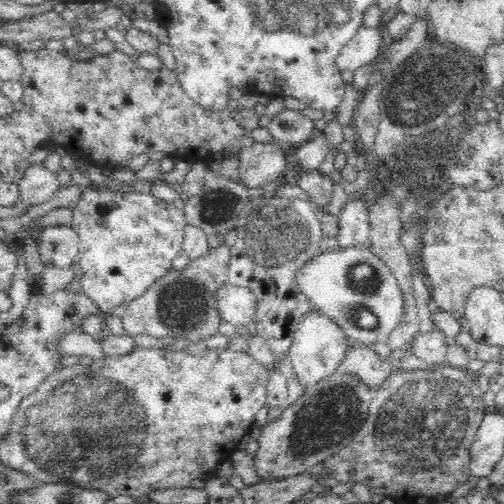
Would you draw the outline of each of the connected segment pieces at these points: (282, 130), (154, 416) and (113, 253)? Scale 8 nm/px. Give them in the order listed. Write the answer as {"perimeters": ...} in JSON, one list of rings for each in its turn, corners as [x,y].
{"perimeters":[[[[285,109],[270,120],[268,130],[275,141],[299,145],[314,137],[316,124],[300,111]]],[[[136,347],[130,354],[126,356],[109,356],[108,362],[104,362],[102,366],[96,366],[98,372],[98,378],[102,376],[104,380],[110,380],[110,382],[116,382],[120,384],[122,388],[126,390],[132,390],[134,398],[136,398],[136,404],[140,404],[144,408],[144,414],[146,414],[146,436],[144,436],[144,442],[142,442],[142,450],[140,454],[134,458],[134,464],[130,468],[130,472],[118,472],[114,476],[100,476],[100,478],[90,478],[88,482],[82,482],[82,486],[88,486],[92,488],[104,489],[108,491],[113,497],[119,494],[128,494],[132,497],[140,497],[142,494],[145,494],[147,490],[150,489],[161,489],[168,487],[190,487],[190,482],[195,478],[205,480],[208,476],[211,476],[214,473],[215,466],[218,465],[218,462],[222,458],[230,458],[230,454],[236,450],[236,444],[246,434],[248,428],[254,422],[254,416],[257,411],[266,403],[266,384],[268,381],[268,367],[258,364],[254,357],[249,353],[236,352],[232,348],[211,348],[208,349],[206,354],[198,353],[198,356],[188,355],[182,351],[172,351],[170,349],[163,348],[142,348]]],[[[86,190],[80,197],[76,207],[73,208],[73,217],[71,221],[72,227],[76,229],[79,234],[79,249],[77,262],[80,264],[80,272],[82,275],[79,276],[80,288],[82,291],[88,293],[106,314],[109,310],[112,310],[114,306],[128,304],[135,296],[140,296],[149,286],[153,280],[156,280],[159,276],[162,276],[170,267],[173,266],[172,259],[181,251],[184,227],[187,223],[185,219],[185,211],[182,209],[176,209],[172,203],[164,202],[154,198],[152,193],[141,194],[141,193],[130,193],[130,194],[108,194],[107,192],[102,193],[100,191]]]]}

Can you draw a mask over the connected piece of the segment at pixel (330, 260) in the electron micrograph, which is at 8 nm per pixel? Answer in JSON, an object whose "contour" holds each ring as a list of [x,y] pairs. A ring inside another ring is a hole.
{"contour":[[[366,247],[318,254],[298,276],[300,289],[316,309],[334,317],[347,339],[363,345],[387,343],[404,318],[404,295],[392,269]]]}

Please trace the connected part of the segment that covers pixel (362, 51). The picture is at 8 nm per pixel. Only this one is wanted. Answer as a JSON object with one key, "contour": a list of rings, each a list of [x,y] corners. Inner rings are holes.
{"contour":[[[360,27],[334,58],[334,68],[340,73],[361,70],[378,56],[381,39],[380,27]]]}

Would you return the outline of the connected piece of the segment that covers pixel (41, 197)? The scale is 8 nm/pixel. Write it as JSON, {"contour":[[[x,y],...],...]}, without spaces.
{"contour":[[[40,164],[28,166],[20,180],[21,200],[24,204],[42,204],[60,191],[65,185],[47,167]]]}

